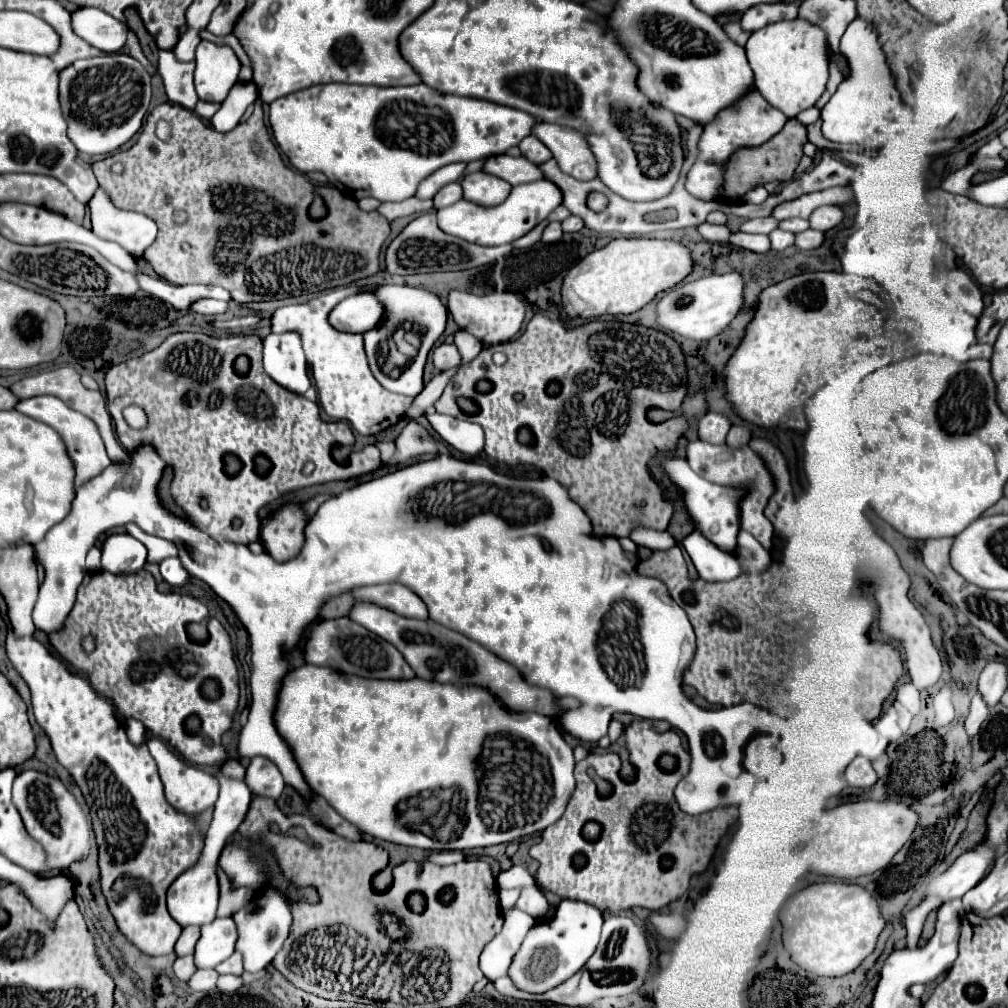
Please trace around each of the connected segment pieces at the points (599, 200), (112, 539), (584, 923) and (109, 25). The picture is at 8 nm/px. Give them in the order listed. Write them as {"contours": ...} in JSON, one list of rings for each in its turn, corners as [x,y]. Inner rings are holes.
{"contours":[[[[591,192],[587,196],[587,206],[593,210],[593,212],[603,212],[607,208],[607,196],[603,196],[601,192]]],[[[113,534],[103,544],[101,568],[113,574],[135,572],[147,562],[147,548],[129,534]]],[[[563,900],[557,906],[557,912],[551,922],[533,926],[525,936],[521,948],[517,950],[509,966],[511,982],[519,990],[531,994],[543,994],[565,982],[587,962],[591,952],[595,952],[601,934],[601,924],[603,916],[597,908],[577,900]]],[[[77,8],[71,14],[71,26],[87,44],[111,54],[125,46],[127,26],[99,8]]]]}

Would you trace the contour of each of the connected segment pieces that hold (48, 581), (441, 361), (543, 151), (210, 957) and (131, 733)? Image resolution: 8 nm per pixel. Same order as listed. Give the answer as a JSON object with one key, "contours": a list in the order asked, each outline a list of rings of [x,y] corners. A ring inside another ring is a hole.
{"contours":[[[[141,446],[141,448],[137,448],[137,450],[135,450],[135,452],[133,452],[133,454],[129,454],[129,462],[127,462],[127,464],[111,464],[111,466],[109,466],[109,468],[107,468],[107,472],[103,472],[103,474],[101,474],[101,476],[95,476],[95,480],[89,480],[89,482],[87,482],[87,484],[83,484],[83,488],[79,488],[79,492],[77,492],[77,496],[75,496],[75,500],[73,500],[73,506],[71,506],[71,512],[69,512],[69,516],[67,516],[67,520],[63,520],[63,522],[59,522],[59,524],[55,524],[55,526],[53,526],[53,528],[51,528],[51,530],[49,530],[49,532],[47,532],[47,536],[45,536],[45,538],[43,538],[43,540],[41,540],[41,542],[39,542],[39,544],[37,544],[37,546],[35,546],[35,554],[37,554],[37,558],[39,558],[39,560],[41,560],[41,564],[43,564],[43,568],[45,568],[45,580],[43,580],[43,584],[41,584],[41,586],[39,586],[39,600],[37,600],[37,604],[35,604],[35,610],[33,610],[33,624],[35,624],[35,626],[37,626],[37,628],[39,628],[39,630],[43,630],[43,632],[47,632],[47,634],[49,634],[49,632],[53,632],[53,630],[59,630],[59,628],[61,628],[61,626],[63,626],[63,622],[65,622],[65,618],[67,618],[67,614],[69,614],[69,612],[71,612],[71,608],[73,608],[73,602],[75,602],[75,592],[77,592],[77,586],[79,586],[79,584],[81,584],[81,582],[82,582],[82,580],[83,580],[83,576],[85,576],[85,575],[86,575],[86,572],[87,572],[87,570],[86,570],[86,566],[85,566],[85,559],[86,559],[86,556],[87,556],[87,552],[89,552],[89,550],[91,550],[91,548],[93,548],[93,546],[95,546],[95,540],[97,540],[97,538],[99,538],[99,534],[101,534],[101,532],[105,532],[105,530],[109,530],[109,528],[113,528],[113,526],[123,526],[123,524],[127,524],[127,522],[135,522],[135,524],[137,524],[137,526],[139,526],[139,528],[141,528],[141,530],[143,530],[143,532],[147,532],[147,534],[153,534],[153,536],[161,536],[161,538],[165,538],[165,540],[171,540],[171,542],[175,542],[175,544],[177,544],[177,548],[179,548],[179,558],[181,558],[181,562],[183,562],[183,566],[187,566],[187,572],[189,572],[189,574],[193,574],[193,576],[195,576],[195,578],[199,578],[199,580],[203,580],[203,582],[207,582],[207,584],[209,584],[209,586],[211,586],[211,588],[213,588],[213,590],[215,590],[215,594],[217,594],[217,596],[221,596],[221,598],[223,598],[223,600],[225,600],[225,602],[227,602],[227,604],[229,604],[229,606],[231,606],[231,608],[233,608],[233,610],[235,610],[235,614],[237,614],[237,616],[239,616],[239,620],[241,620],[241,622],[243,622],[243,624],[245,624],[245,628],[247,628],[247,630],[249,630],[249,636],[251,636],[251,650],[253,650],[253,676],[251,676],[251,694],[253,694],[253,700],[251,700],[251,712],[249,712],[249,720],[247,720],[247,724],[245,724],[245,726],[243,726],[243,730],[241,730],[241,734],[239,734],[239,746],[237,746],[237,752],[239,752],[239,756],[241,756],[241,758],[255,758],[255,756],[263,756],[263,758],[271,758],[271,760],[273,760],[273,764],[275,764],[275,766],[279,766],[279,770],[281,770],[281,774],[283,774],[283,778],[285,778],[285,782],[287,782],[287,784],[291,784],[291,786],[293,786],[293,788],[295,788],[295,790],[297,790],[297,792],[299,792],[299,794],[303,794],[303,796],[309,796],[309,794],[311,794],[311,790],[309,790],[309,786],[307,786],[307,782],[305,782],[305,778],[303,778],[303,774],[301,774],[301,770],[299,770],[299,766],[297,766],[297,764],[295,764],[295,760],[293,760],[293,754],[291,754],[291,750],[289,750],[289,746],[287,746],[287,744],[285,744],[285,742],[283,742],[283,738],[281,738],[281,736],[279,736],[279,734],[277,734],[277,730],[275,730],[275,724],[273,724],[273,710],[275,710],[275,702],[277,702],[277,690],[279,690],[279,686],[281,686],[281,678],[283,678],[283,676],[285,676],[285,674],[287,674],[287,672],[289,672],[289,666],[287,666],[287,660],[283,660],[283,648],[285,648],[285,650],[291,650],[291,648],[293,648],[293,646],[295,646],[295,644],[297,644],[297,642],[299,642],[299,638],[301,638],[301,634],[303,634],[303,630],[305,630],[305,628],[307,628],[307,626],[309,626],[309,624],[311,624],[311,622],[315,622],[315,620],[317,620],[317,612],[319,612],[319,606],[321,606],[321,604],[323,604],[323,602],[325,602],[325,600],[329,600],[329,598],[331,598],[331,596],[337,596],[337,594],[339,594],[339,592],[345,592],[345,590],[351,590],[351,588],[359,588],[359,586],[373,586],[373,584],[383,584],[383,582],[399,582],[399,584],[403,584],[403,586],[407,586],[407,588],[411,588],[411,590],[413,590],[413,592],[415,592],[415,594],[417,594],[417,596],[419,596],[419,598],[421,598],[421,600],[423,600],[423,602],[425,602],[425,606],[427,606],[427,610],[429,610],[429,618],[431,618],[431,620],[433,620],[433,622],[437,622],[437,624],[441,624],[441,626],[445,626],[445,628],[451,628],[451,630],[457,630],[457,632],[459,632],[459,634],[463,634],[463,636],[467,636],[467,638],[471,638],[471,640],[475,640],[475,642],[479,642],[479,644],[481,644],[481,646],[485,646],[485,648],[487,648],[487,650],[489,650],[489,652],[493,652],[493,654],[495,654],[495,656],[499,656],[499,658],[501,658],[501,660],[505,660],[505,662],[509,662],[509,664],[511,664],[511,666],[515,666],[515,668],[517,668],[517,670],[519,670],[519,674],[521,674],[521,676],[523,676],[523,680],[525,680],[525,682],[529,682],[529,684],[531,684],[531,686],[537,686],[537,688],[545,688],[545,690],[549,690],[549,692],[551,692],[551,694],[553,694],[553,696],[555,696],[555,698],[563,698],[563,696],[573,696],[573,698],[577,698],[577,700],[579,700],[579,702],[581,702],[581,706],[579,706],[579,708],[577,708],[577,714],[563,714],[563,716],[559,716],[559,724],[561,724],[561,728],[563,728],[563,730],[565,730],[565,732],[569,732],[569,734],[571,734],[571,736],[573,736],[573,738],[577,738],[577,740],[583,740],[583,742],[599,742],[599,738],[601,738],[601,736],[605,736],[605,734],[607,734],[607,726],[609,726],[609,720],[611,720],[611,716],[613,716],[613,714],[615,714],[615,712],[629,712],[629,714],[633,714],[633,716],[641,716],[641,718],[647,718],[647,720],[667,720],[667,722],[669,722],[669,724],[671,724],[671,726],[673,726],[673,728],[677,728],[677,730],[681,730],[681,732],[683,732],[683,734],[685,734],[685,736],[687,736],[687,740],[689,740],[689,748],[723,748],[723,750],[735,750],[735,746],[745,746],[745,744],[747,744],[747,742],[749,742],[749,740],[751,740],[751,736],[757,736],[757,734],[781,734],[781,716],[777,716],[777,714],[771,714],[771,712],[769,712],[769,710],[767,710],[767,712],[765,712],[765,710],[759,710],[759,708],[757,708],[757,706],[753,706],[753,708],[751,708],[751,710],[753,710],[753,712],[751,712],[751,710],[749,710],[749,706],[751,706],[751,704],[747,704],[747,702],[745,702],[745,704],[737,704],[737,706],[731,706],[731,708],[721,708],[721,710],[703,710],[703,708],[699,708],[699,706],[695,706],[695,704],[693,704],[693,702],[691,702],[691,700],[687,700],[687,696],[685,696],[685,694],[683,694],[683,690],[681,690],[681,678],[683,678],[683,670],[685,670],[685,668],[687,668],[687,666],[689,666],[689,662],[691,662],[691,660],[693,660],[693,654],[695,654],[695,634],[693,634],[693,628],[691,628],[691,622],[689,622],[689,618],[687,618],[687,614],[685,614],[685,610],[683,610],[683,608],[681,608],[681,606],[679,606],[679,604],[677,604],[677,602],[675,602],[675,600],[673,600],[673,598],[671,598],[671,596],[669,596],[669,592],[667,592],[667,586],[665,586],[665,584],[663,584],[663,582],[661,582],[661,580],[657,580],[657,578],[647,578],[647,576],[639,576],[639,574],[637,574],[637,572],[635,572],[635,562],[629,562],[629,560],[627,560],[627,558],[625,558],[625,556],[623,556],[623,550],[621,550],[621,546],[619,546],[619,542],[617,542],[617,538],[601,538],[601,540],[597,540],[597,538],[595,538],[595,536],[593,536],[593,534],[591,534],[591,522],[589,522],[589,518],[587,518],[587,516],[585,516],[585,512],[583,512],[583,510],[581,510],[581,508],[579,508],[579,506],[577,506],[577,504],[575,504],[575,502],[573,502],[573,500],[571,500],[571,498],[569,498],[569,496],[567,496],[567,492],[565,492],[565,488],[563,488],[563,486],[561,486],[561,484],[557,484],[557,482],[555,482],[555,480],[549,480],[549,478],[541,478],[541,480],[515,480],[515,478],[507,478],[507,476],[501,476],[501,474],[495,474],[495,472],[493,472],[493,470],[491,470],[491,468],[489,468],[489,466],[485,466],[485,464],[463,464],[463,462],[461,462],[461,460],[451,460],[451,458],[443,458],[443,456],[439,456],[439,458],[435,458],[435,460],[431,460],[431,462],[425,462],[425,464],[413,464],[413,466],[407,466],[407,468],[401,468],[401,470],[395,470],[395,472],[391,472],[391,474],[385,474],[385,476],[379,476],[379,478],[375,478],[375,480],[371,480],[371,482],[365,482],[365,484],[359,484],[359,486],[355,486],[355,488],[351,488],[351,490],[343,490],[343,492],[341,492],[341,494],[339,494],[339,496],[335,496],[335,498],[331,498],[331,500],[327,500],[327,502],[325,502],[325,504],[321,504],[321,506],[319,506],[319,510],[317,510],[317,514],[315,514],[315,516],[313,516],[313,518],[311,518],[311,520],[309,520],[309,522],[307,522],[307,526],[305,526],[305,544],[303,544],[303,548],[301,548],[301,552],[299,552],[299,556],[297,556],[297,558],[293,558],[293,560],[289,560],[289,562],[285,562],[285,564],[273,564],[273,558],[269,558],[269,554],[265,554],[265,552],[263,552],[263,554],[259,554],[259,556],[255,556],[255,554],[251,554],[251,552],[249,552],[249,548],[247,548],[247,546],[241,546],[241,544],[229,544],[229,542],[223,542],[223,544],[219,544],[219,542],[215,542],[215,540],[211,540],[211,538],[209,538],[209,536],[207,536],[207,534],[203,534],[203,532],[199,532],[199,530],[197,530],[197,528],[193,528],[193,526],[189,526],[189,524],[185,524],[185,522],[183,522],[183,520],[181,520],[181,518],[177,518],[177,516],[173,516],[173,514],[169,514],[169,512],[167,512],[167,510],[165,510],[165,508],[163,508],[163,506],[161,506],[161,502],[159,502],[159,496],[157,496],[157,482],[159,482],[159,478],[161,478],[161,472],[163,472],[163,468],[165,468],[165,462],[163,462],[163,460],[161,460],[161,458],[159,458],[159,456],[157,456],[157,452],[155,452],[155,450],[153,450],[153,448],[151,448],[151,446]],[[481,484],[489,484],[489,486],[491,486],[491,506],[489,506],[489,508],[487,508],[487,506],[485,506],[485,510],[483,510],[483,512],[481,512],[481,506],[483,506],[483,496],[485,496],[485,490],[487,490],[487,488],[485,488],[485,486],[481,486]],[[411,496],[415,496],[415,498],[413,498],[413,506],[411,506],[411,510],[413,510],[413,514],[421,514],[421,516],[427,516],[427,518],[443,518],[443,520],[445,520],[445,522],[453,522],[453,524],[443,524],[443,520],[415,520],[415,516],[411,516],[411,512],[407,512],[407,500],[411,500]],[[623,600],[631,600],[631,602],[633,602],[633,606],[635,606],[635,608],[637,608],[637,612],[639,612],[639,622],[637,622],[637,636],[633,636],[633,634],[631,634],[631,632],[633,632],[633,628],[629,628],[629,626],[625,626],[625,624],[623,624]],[[633,640],[637,640],[637,642],[639,642],[639,644],[641,644],[641,650],[635,650],[635,648],[633,648]]],[[[441,344],[433,350],[433,364],[437,372],[445,372],[457,368],[461,364],[461,354],[455,344]]],[[[527,136],[521,144],[519,144],[519,150],[521,154],[531,160],[533,164],[543,164],[551,158],[551,152],[545,148],[543,142],[539,142],[535,136]]],[[[217,918],[215,922],[201,926],[201,938],[193,954],[195,966],[215,968],[233,954],[235,940],[237,940],[237,932],[233,918]]],[[[127,720],[125,724],[125,730],[127,730],[127,736],[133,744],[137,746],[143,746],[145,744],[145,726],[139,722],[139,720]]]]}

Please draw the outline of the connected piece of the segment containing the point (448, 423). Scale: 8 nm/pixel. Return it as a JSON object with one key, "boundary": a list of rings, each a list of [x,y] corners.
{"boundary":[[[429,412],[427,420],[433,430],[461,454],[475,458],[483,450],[483,430],[479,424],[455,420],[453,416],[443,416],[437,412]]]}

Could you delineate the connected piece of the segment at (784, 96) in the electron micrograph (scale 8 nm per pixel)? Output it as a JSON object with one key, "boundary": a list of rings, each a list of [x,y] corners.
{"boundary":[[[801,18],[767,24],[749,36],[745,52],[755,74],[755,88],[773,108],[781,110],[787,118],[795,118],[799,112],[811,108],[825,92],[829,76],[829,54],[825,46],[825,34],[817,26]]]}

